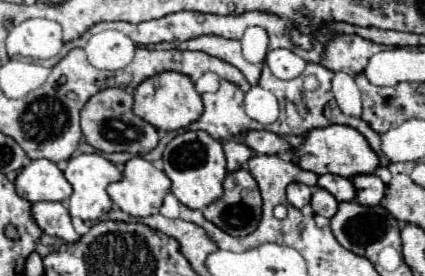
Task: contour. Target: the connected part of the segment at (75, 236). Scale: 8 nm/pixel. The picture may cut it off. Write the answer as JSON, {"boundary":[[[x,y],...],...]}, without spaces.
{"boundary":[[[35,203],[33,219],[47,235],[59,237],[67,243],[77,243],[81,239],[81,235],[73,229],[69,209],[63,203]]]}

